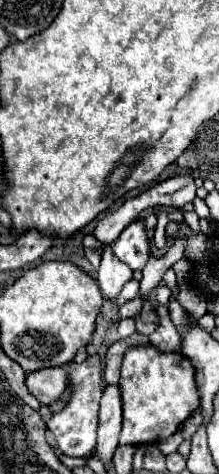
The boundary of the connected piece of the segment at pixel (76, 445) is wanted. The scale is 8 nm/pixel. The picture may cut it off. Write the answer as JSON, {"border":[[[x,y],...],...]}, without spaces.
{"border":[[[89,356],[81,364],[73,362],[69,364],[69,384],[73,386],[71,400],[67,406],[53,414],[53,418],[47,422],[47,430],[51,432],[57,448],[65,456],[91,456],[95,452],[97,444],[97,412],[99,412],[99,400],[101,400],[101,360],[99,356]]]}

